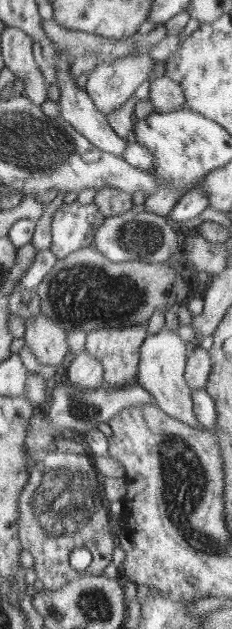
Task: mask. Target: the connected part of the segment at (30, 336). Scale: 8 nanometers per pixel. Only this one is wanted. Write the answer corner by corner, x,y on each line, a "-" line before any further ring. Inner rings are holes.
43,314
37,317
31,316
25,321
25,344
34,353
36,359
44,368
48,365
58,365
61,370
69,350
67,332

